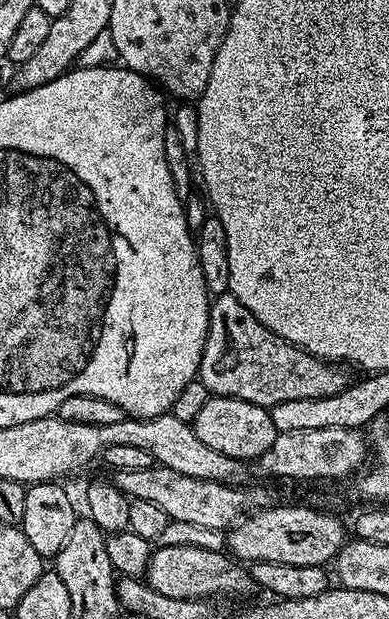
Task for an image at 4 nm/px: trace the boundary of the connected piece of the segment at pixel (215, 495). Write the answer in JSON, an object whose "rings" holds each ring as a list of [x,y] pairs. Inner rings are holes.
{"rings":[[[156,463],[151,467],[143,467],[140,471],[116,471],[111,480],[126,497],[135,501],[155,503],[155,507],[167,511],[170,521],[179,520],[198,527],[222,531],[236,525],[242,517],[247,517],[250,513],[268,509],[275,501],[272,491],[264,489],[261,485],[238,487],[207,479],[191,479],[191,475],[179,475],[179,471],[171,471],[171,467],[163,467]]]}

